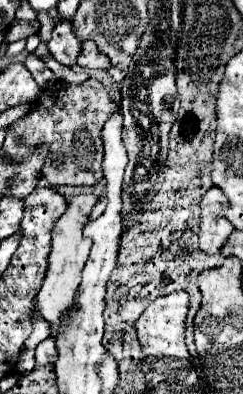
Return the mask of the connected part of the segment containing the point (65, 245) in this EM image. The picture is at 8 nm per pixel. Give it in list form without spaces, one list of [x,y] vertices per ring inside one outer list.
[[[74,195],[68,199],[66,213],[56,221],[52,229],[52,251],[48,257],[48,271],[44,277],[44,283],[38,291],[38,315],[42,315],[46,321],[52,323],[52,333],[58,335],[60,329],[60,317],[72,307],[74,293],[80,285],[80,271],[88,259],[92,241],[82,237],[82,227],[88,221],[92,205],[98,201],[98,195]]]

